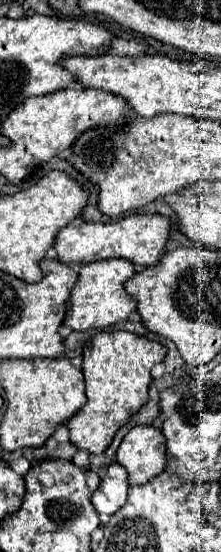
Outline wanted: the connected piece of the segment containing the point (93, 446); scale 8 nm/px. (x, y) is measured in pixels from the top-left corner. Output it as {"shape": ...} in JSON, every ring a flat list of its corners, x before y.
{"shape":[[101,331,83,347,83,375,87,403,67,421,71,443,89,453,103,453,119,427,123,427,147,401,151,367,163,361,167,349,147,337,129,331]]}

